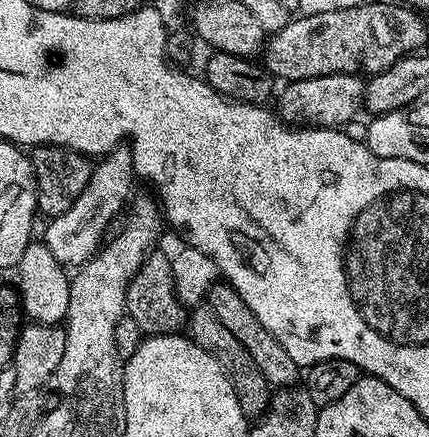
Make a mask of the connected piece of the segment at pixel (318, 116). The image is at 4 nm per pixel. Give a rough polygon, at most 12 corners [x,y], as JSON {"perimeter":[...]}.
{"perimeter":[[357,74],[287,81],[287,124],[346,128],[363,109]]}

